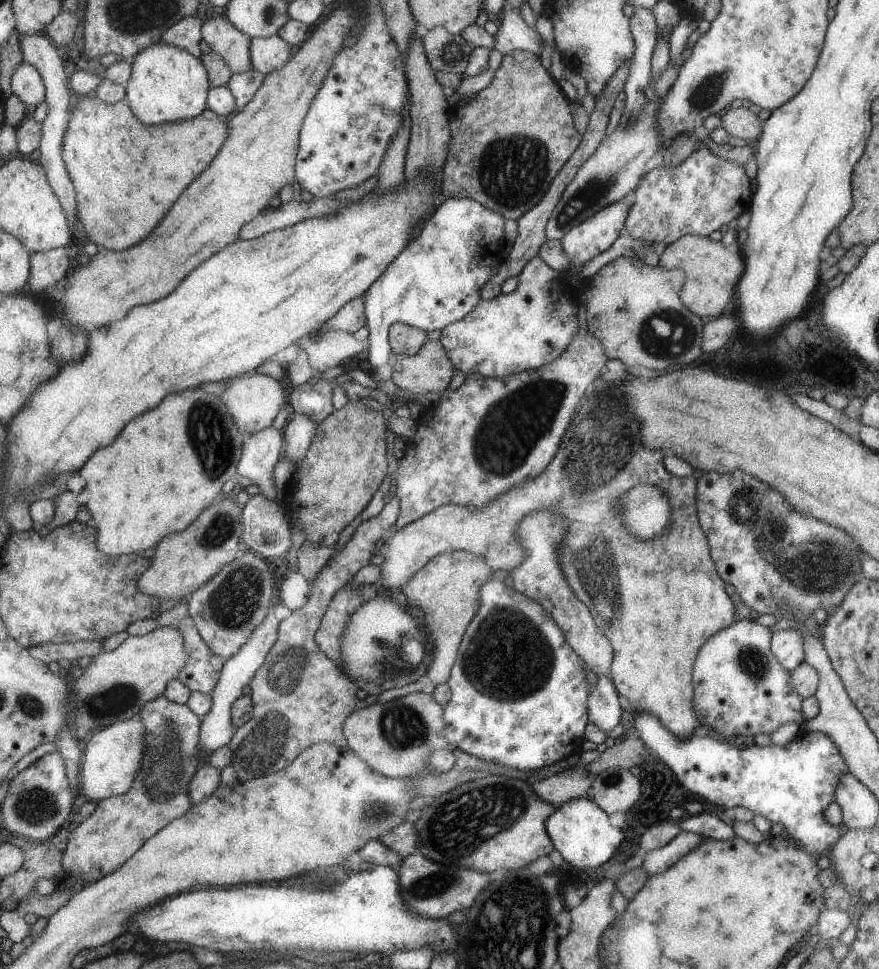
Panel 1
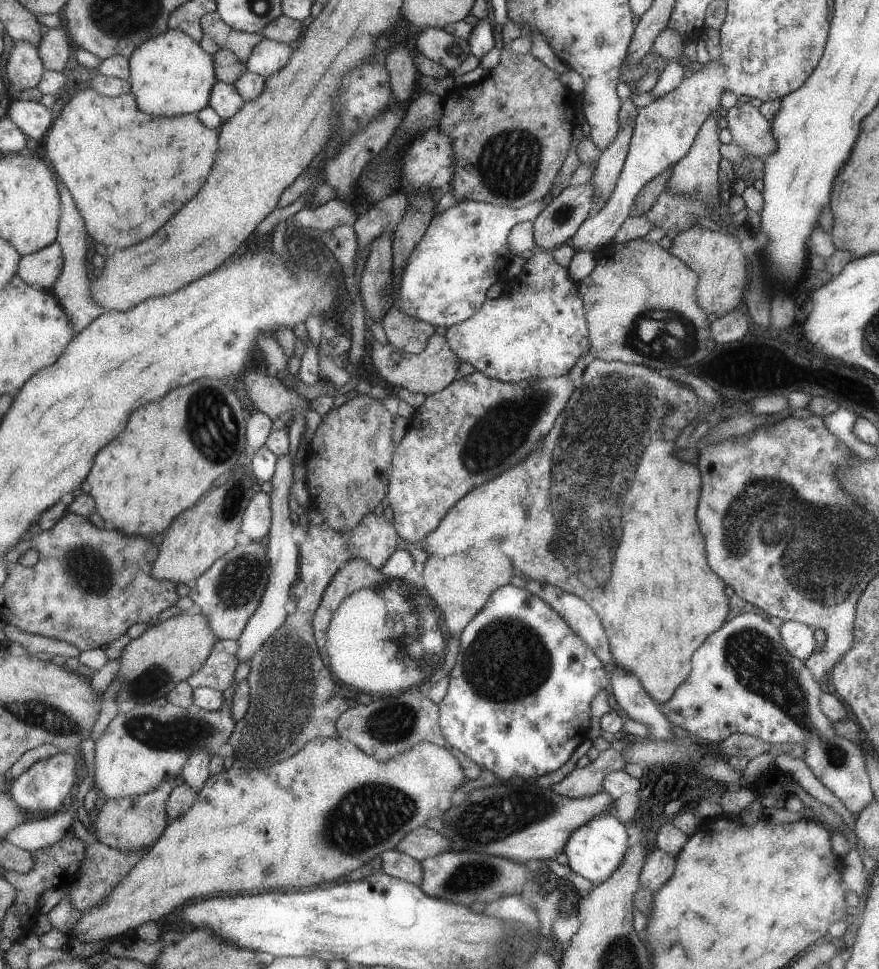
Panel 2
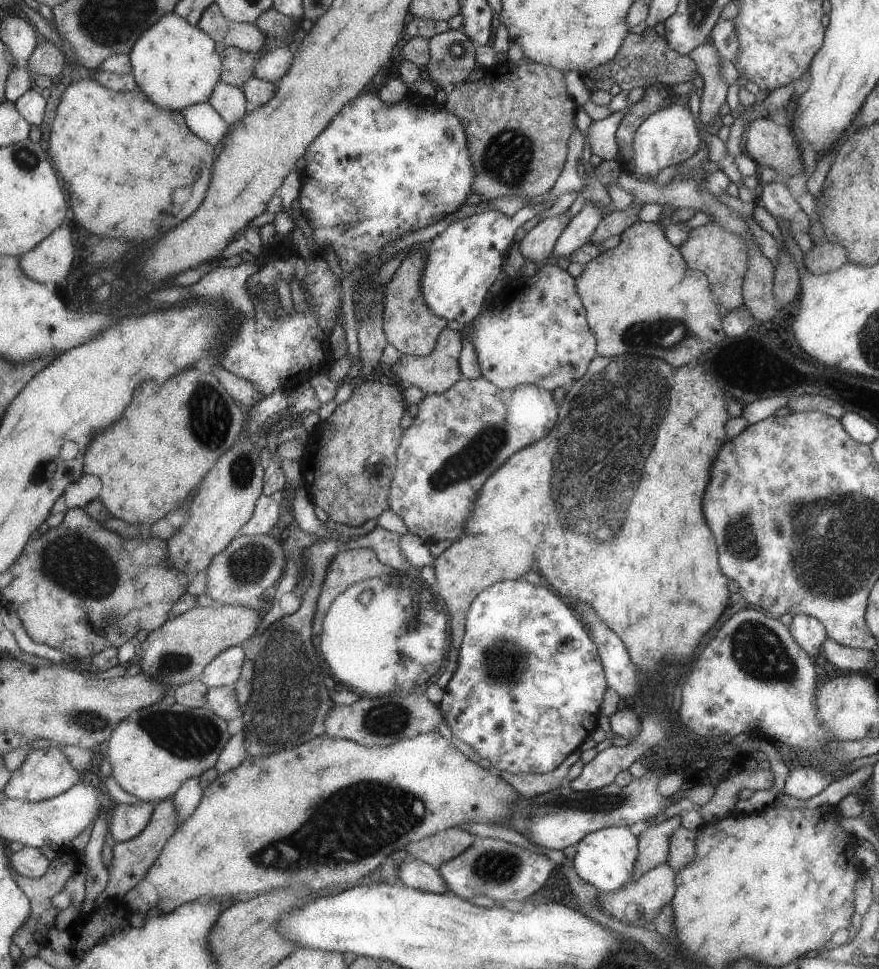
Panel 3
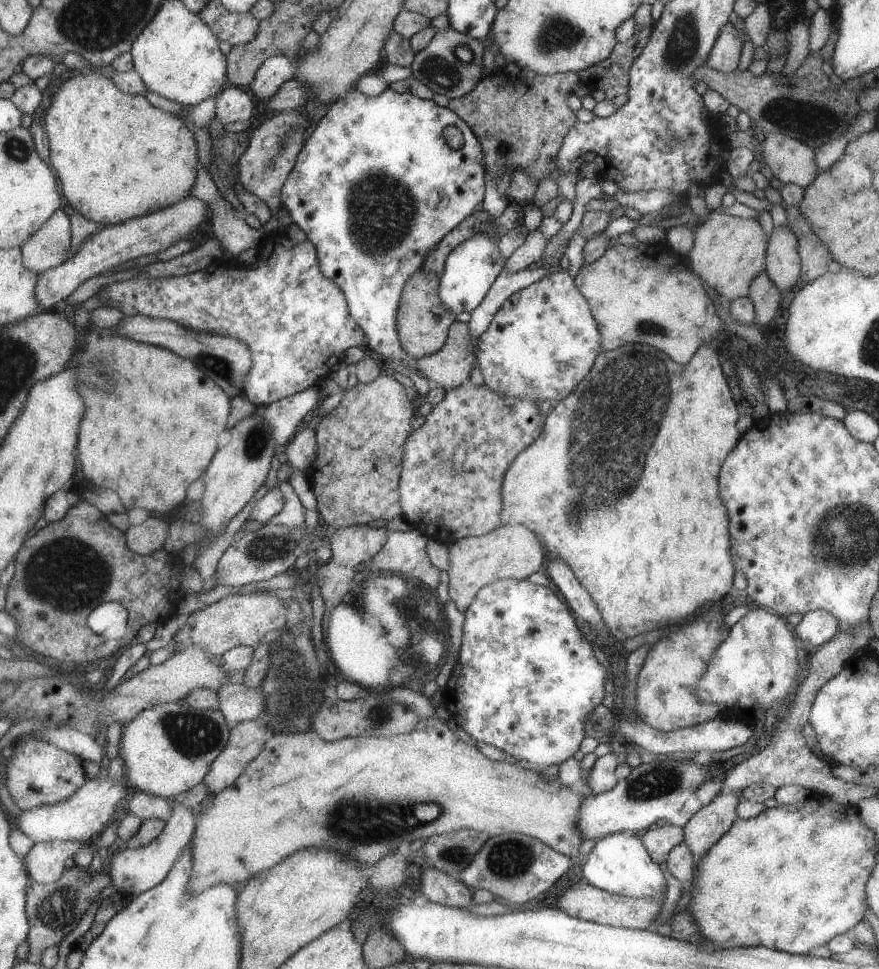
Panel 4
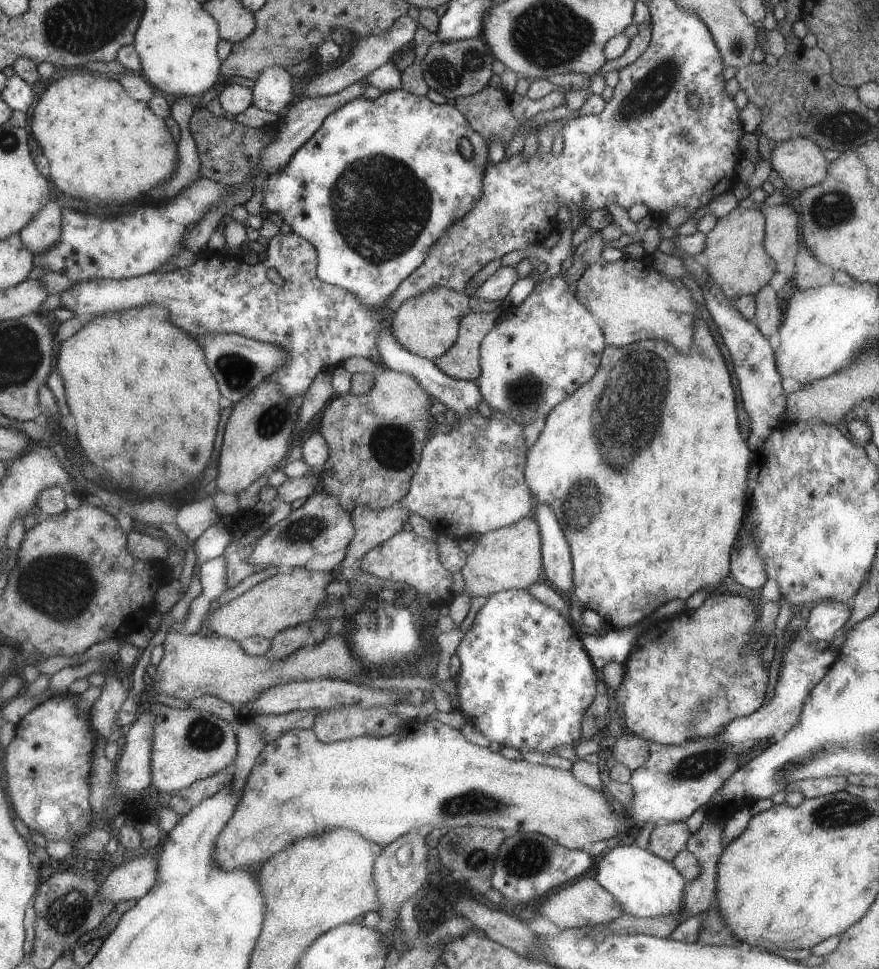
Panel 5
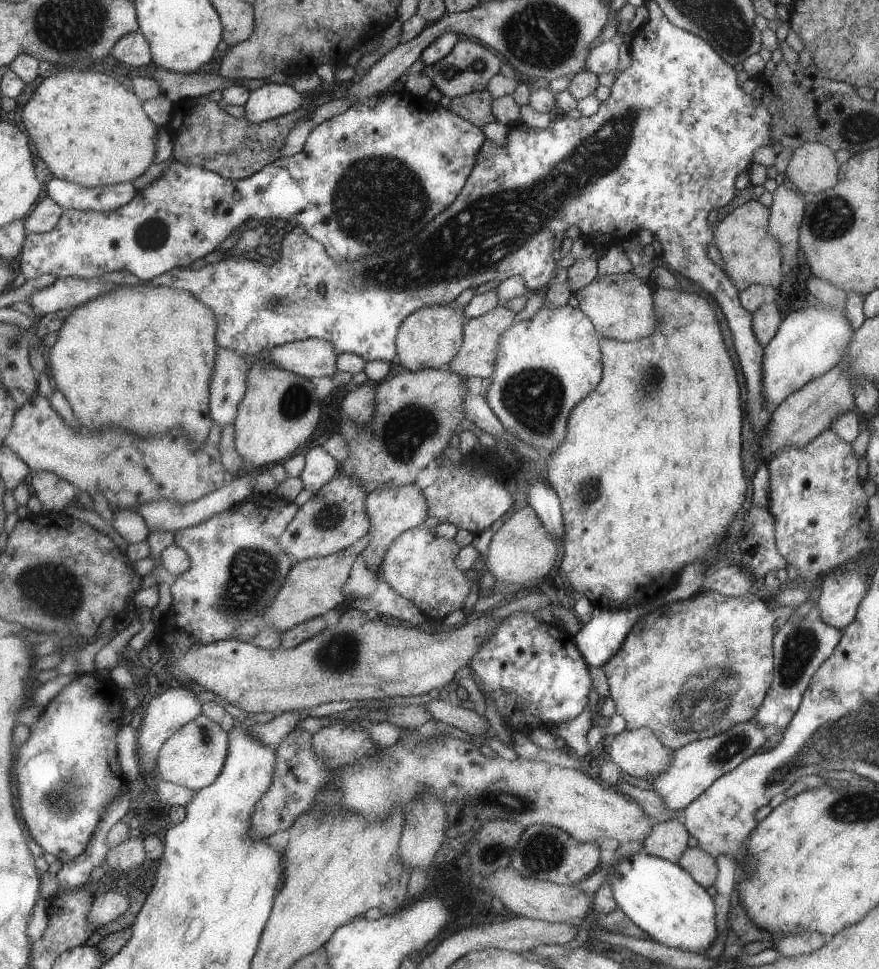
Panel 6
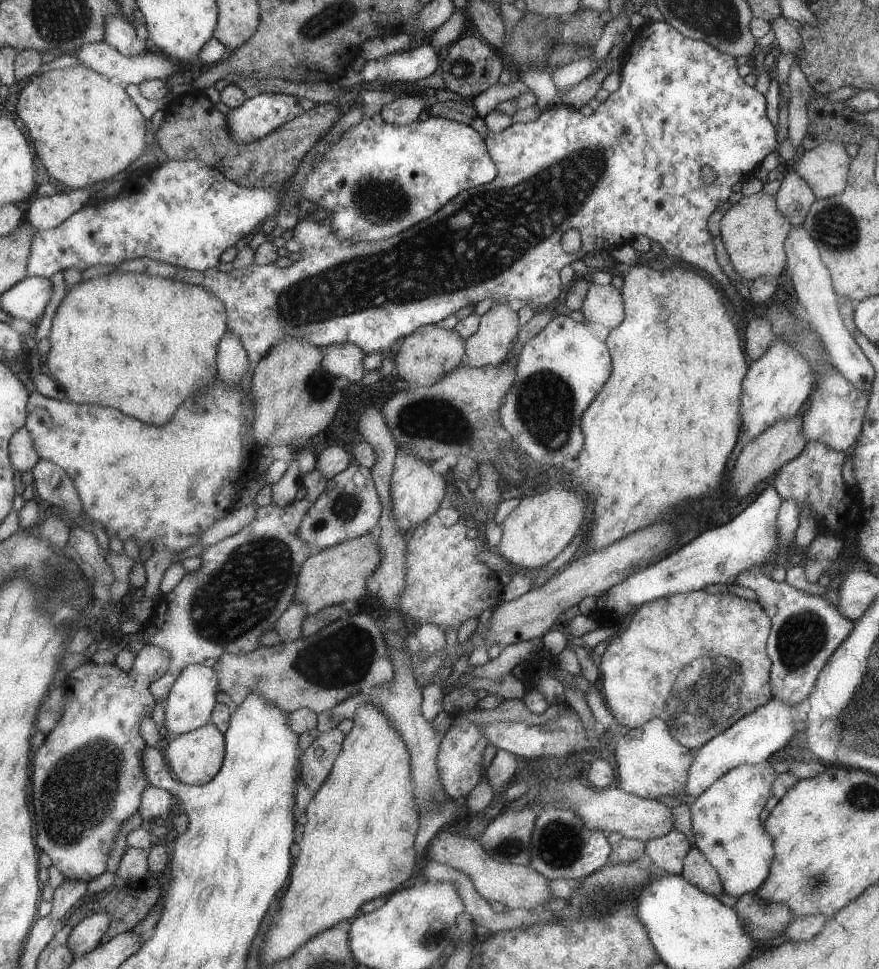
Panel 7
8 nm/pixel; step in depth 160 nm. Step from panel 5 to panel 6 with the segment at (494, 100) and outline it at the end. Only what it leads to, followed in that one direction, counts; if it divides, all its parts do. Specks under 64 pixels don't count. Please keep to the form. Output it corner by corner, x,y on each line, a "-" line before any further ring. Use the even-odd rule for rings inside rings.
487,91
474,92
452,98
446,108
458,117
482,128
486,123
496,122
491,110
492,100

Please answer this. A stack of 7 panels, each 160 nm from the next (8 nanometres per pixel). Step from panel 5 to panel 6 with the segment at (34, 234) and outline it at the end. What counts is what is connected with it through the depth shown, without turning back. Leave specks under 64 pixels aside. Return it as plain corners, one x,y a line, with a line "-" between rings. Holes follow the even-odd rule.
44,194
26,216
26,230
29,233
46,233
53,230
66,208
63,208
51,195

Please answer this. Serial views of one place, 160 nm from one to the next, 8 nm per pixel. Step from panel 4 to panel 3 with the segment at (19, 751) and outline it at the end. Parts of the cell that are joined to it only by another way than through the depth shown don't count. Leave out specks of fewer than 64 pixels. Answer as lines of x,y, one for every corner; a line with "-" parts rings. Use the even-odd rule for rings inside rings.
43,743
31,748
22,765
12,772
11,780
4,792
5,796
12,799
39,802
64,793
79,783
82,778
83,773
71,764
61,746

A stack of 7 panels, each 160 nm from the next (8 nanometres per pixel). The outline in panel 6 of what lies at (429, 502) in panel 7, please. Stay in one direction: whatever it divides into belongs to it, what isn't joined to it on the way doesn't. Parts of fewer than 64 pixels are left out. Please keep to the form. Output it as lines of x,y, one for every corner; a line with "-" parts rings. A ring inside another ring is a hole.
414,482
398,487
381,485
379,489
368,492
364,509
367,511
368,521
371,523
368,530
371,538
359,556
375,572
379,572
380,562
383,560
384,554
387,553
389,545
404,530
421,526
422,522
428,517
427,508
428,505
424,499
424,492

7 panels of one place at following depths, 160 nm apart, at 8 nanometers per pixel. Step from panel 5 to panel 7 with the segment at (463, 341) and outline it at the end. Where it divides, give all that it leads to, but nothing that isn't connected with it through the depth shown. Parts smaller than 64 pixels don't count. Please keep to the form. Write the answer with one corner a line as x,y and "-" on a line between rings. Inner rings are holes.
505,302
493,303
479,317
477,330
464,340
469,367
499,366
510,350
509,342
517,334
517,314

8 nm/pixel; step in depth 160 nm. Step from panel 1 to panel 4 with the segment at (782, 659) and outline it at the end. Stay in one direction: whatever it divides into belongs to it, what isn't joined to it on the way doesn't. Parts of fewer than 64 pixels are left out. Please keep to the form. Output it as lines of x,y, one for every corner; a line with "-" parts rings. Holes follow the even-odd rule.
815,609
803,613
800,622
794,626
794,630
801,642
818,647
838,631
838,622
826,610

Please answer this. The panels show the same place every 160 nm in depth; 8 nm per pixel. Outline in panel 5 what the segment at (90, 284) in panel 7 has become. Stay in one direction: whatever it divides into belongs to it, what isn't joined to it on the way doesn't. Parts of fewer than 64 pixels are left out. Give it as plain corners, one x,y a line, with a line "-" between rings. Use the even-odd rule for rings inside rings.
145,305
142,307
133,307
121,311
120,314
105,314
95,316
85,326
79,329
74,335
61,342
58,348
56,368
63,378
65,386
65,397
67,405
72,416
75,416
79,424
79,440
85,448
87,458
107,476
115,482
129,484
129,488
135,488
143,494
151,494
151,497
159,497
165,492
174,492
173,488
185,486
189,480
193,480
199,472
206,468
207,460
211,460
211,450
214,450
213,440
217,432
217,422
219,422
219,387
215,375
208,369
204,359
203,347
196,338
187,331
172,323
170,314
161,305

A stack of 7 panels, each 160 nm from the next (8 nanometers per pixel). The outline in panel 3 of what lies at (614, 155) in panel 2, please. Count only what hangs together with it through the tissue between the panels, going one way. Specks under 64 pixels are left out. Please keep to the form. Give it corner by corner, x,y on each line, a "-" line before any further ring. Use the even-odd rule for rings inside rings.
585,202
581,210
568,220
566,227
556,238
547,262
556,264
557,259
569,257
575,249
590,242
592,230
603,216
605,216
604,211
594,203

